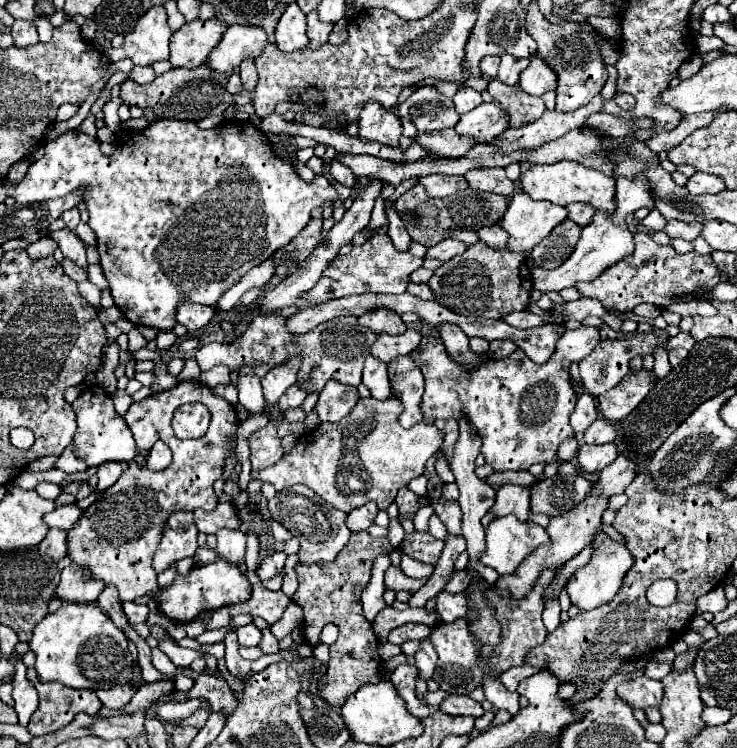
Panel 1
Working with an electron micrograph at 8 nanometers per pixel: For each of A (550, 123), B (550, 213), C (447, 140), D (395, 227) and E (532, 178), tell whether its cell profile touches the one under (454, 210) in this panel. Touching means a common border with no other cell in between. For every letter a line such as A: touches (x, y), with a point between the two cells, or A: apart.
A: apart
B: touches (504, 210)
C: apart
D: touches (403, 221)
E: apart

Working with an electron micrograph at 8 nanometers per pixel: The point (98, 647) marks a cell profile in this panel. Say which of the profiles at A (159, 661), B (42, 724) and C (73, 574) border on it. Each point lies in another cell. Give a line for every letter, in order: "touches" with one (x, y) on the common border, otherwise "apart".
A: apart
B: touches (67, 686)
C: touches (79, 603)

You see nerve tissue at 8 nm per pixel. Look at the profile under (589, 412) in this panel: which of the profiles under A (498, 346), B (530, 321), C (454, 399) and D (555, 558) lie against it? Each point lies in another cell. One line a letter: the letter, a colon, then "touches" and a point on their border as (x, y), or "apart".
A: apart
B: apart
C: touches (569, 416)
D: apart

